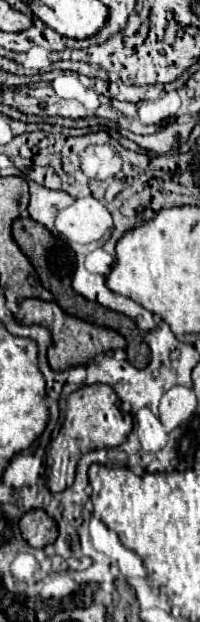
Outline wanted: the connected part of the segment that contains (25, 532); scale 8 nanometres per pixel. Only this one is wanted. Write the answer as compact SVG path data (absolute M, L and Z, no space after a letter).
M30 510L20 518L20 532L30 546L44 548L56 540L58 526L44 510Z

